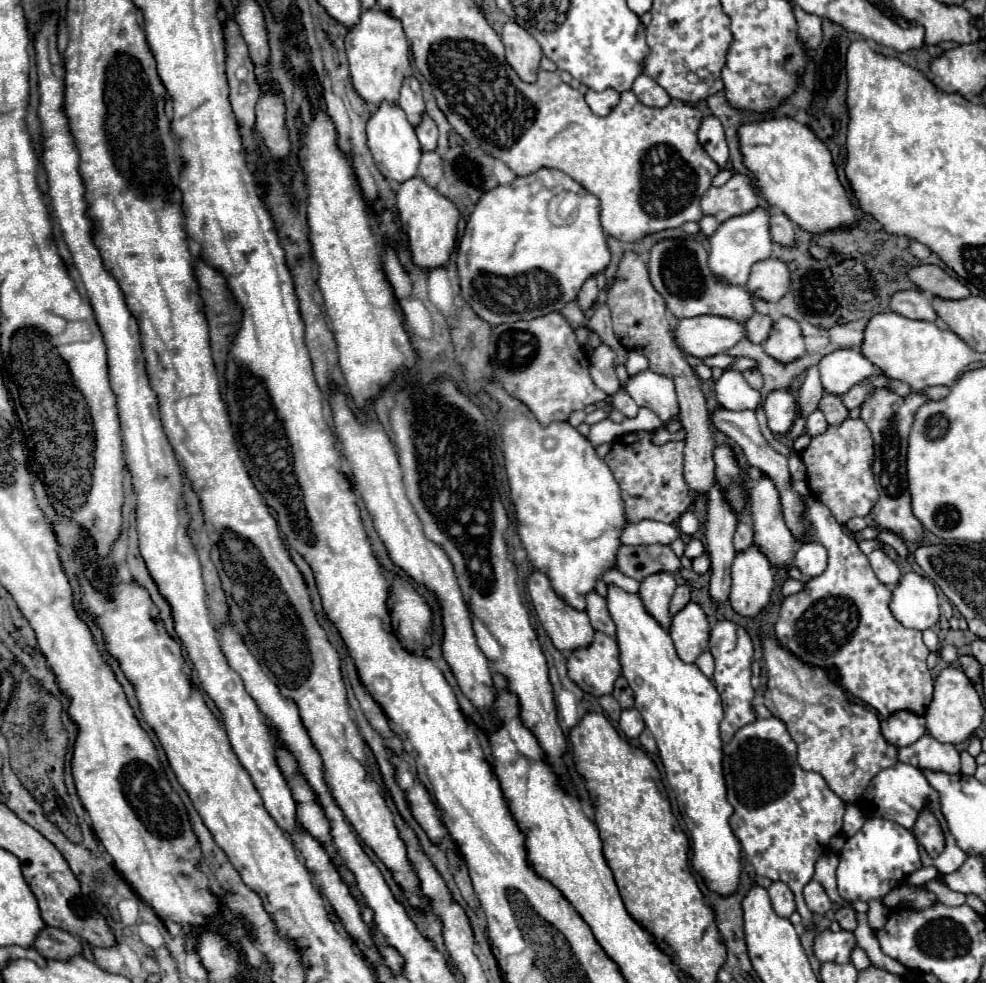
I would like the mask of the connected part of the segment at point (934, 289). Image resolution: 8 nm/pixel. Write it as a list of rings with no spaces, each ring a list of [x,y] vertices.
[[[920,265],[908,271],[908,279],[922,291],[940,299],[964,299],[970,295],[968,287],[956,277],[948,275],[936,265]]]

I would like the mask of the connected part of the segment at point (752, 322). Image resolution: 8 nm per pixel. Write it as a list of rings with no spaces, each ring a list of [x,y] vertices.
[[[754,313],[746,321],[746,327],[748,327],[748,339],[752,339],[754,343],[762,343],[768,337],[770,329],[772,329],[772,319],[768,315]]]

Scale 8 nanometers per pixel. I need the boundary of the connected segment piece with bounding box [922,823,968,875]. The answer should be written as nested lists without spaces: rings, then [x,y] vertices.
[[[944,823],[944,827],[942,827],[942,831],[944,831],[944,839],[946,839],[944,851],[942,851],[936,859],[932,859],[932,857],[928,857],[928,855],[922,855],[922,865],[926,865],[926,867],[932,865],[932,867],[936,867],[942,875],[948,875],[948,873],[956,873],[956,871],[964,865],[964,861],[966,861],[968,855],[966,855],[964,851],[960,851],[960,847],[956,847],[950,831],[946,829],[946,823]]]

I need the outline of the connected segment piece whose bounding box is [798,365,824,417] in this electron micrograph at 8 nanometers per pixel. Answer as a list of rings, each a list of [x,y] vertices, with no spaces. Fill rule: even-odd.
[[[814,365],[814,367],[810,367],[806,371],[806,379],[804,379],[802,387],[800,387],[800,401],[798,401],[798,405],[800,405],[800,411],[802,411],[804,417],[818,407],[818,401],[820,401],[822,395],[824,395],[824,389],[820,385],[818,367]]]

